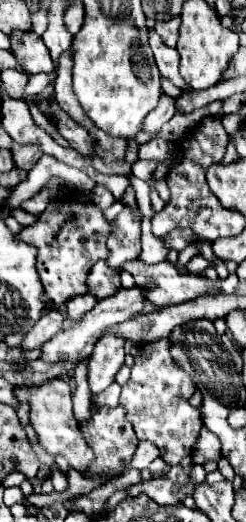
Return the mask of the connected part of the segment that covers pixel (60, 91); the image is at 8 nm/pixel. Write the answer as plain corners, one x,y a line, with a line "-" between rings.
67,50
59,58
57,82
55,82
55,98
57,98
61,108
63,108
63,102
75,102
77,100
77,96
75,96
75,92
71,88
71,68
73,68
71,50

